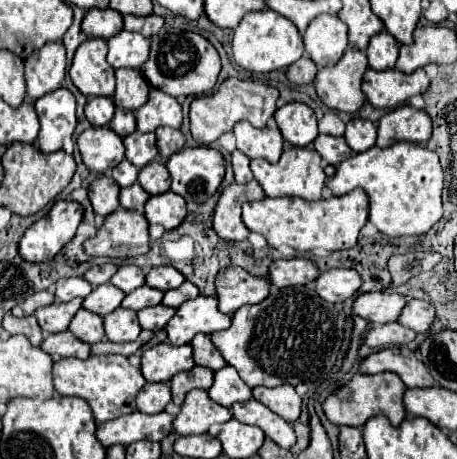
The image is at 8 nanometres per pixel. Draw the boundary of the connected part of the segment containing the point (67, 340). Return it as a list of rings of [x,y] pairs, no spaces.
[[[58,332],[46,336],[46,340],[40,346],[44,352],[48,352],[52,358],[80,358],[86,360],[90,356],[90,346],[86,342],[80,342],[72,332]]]

